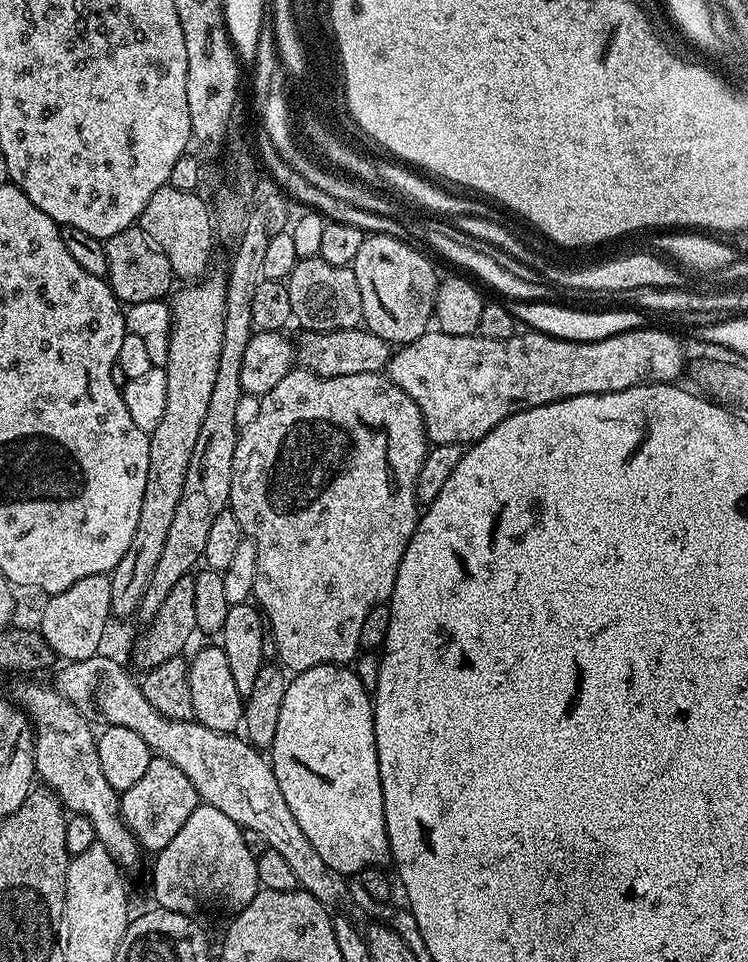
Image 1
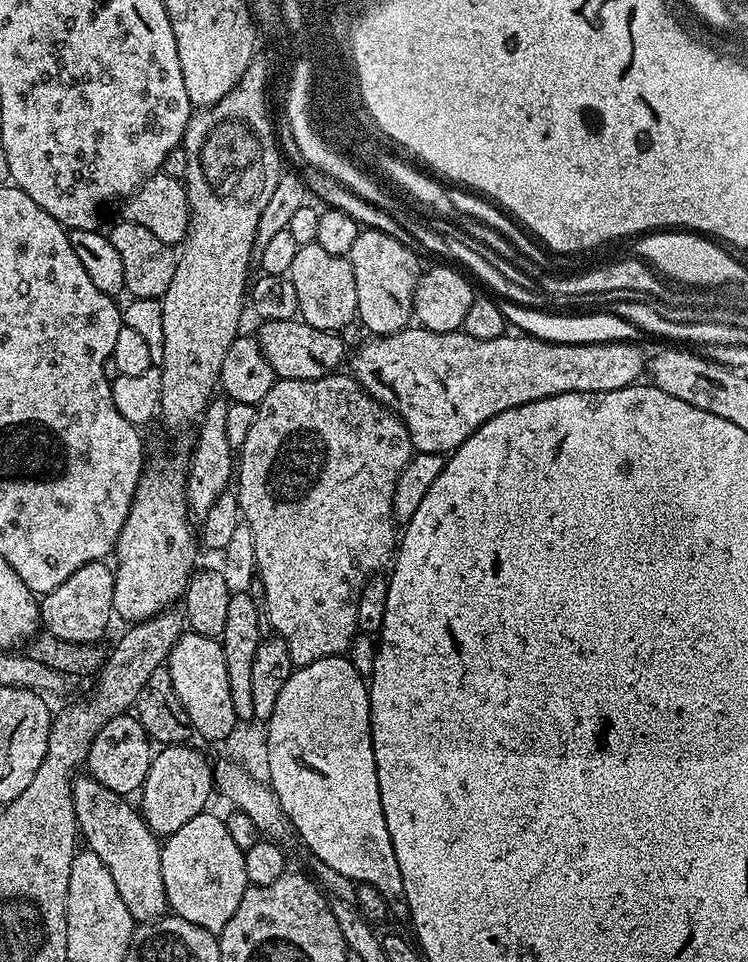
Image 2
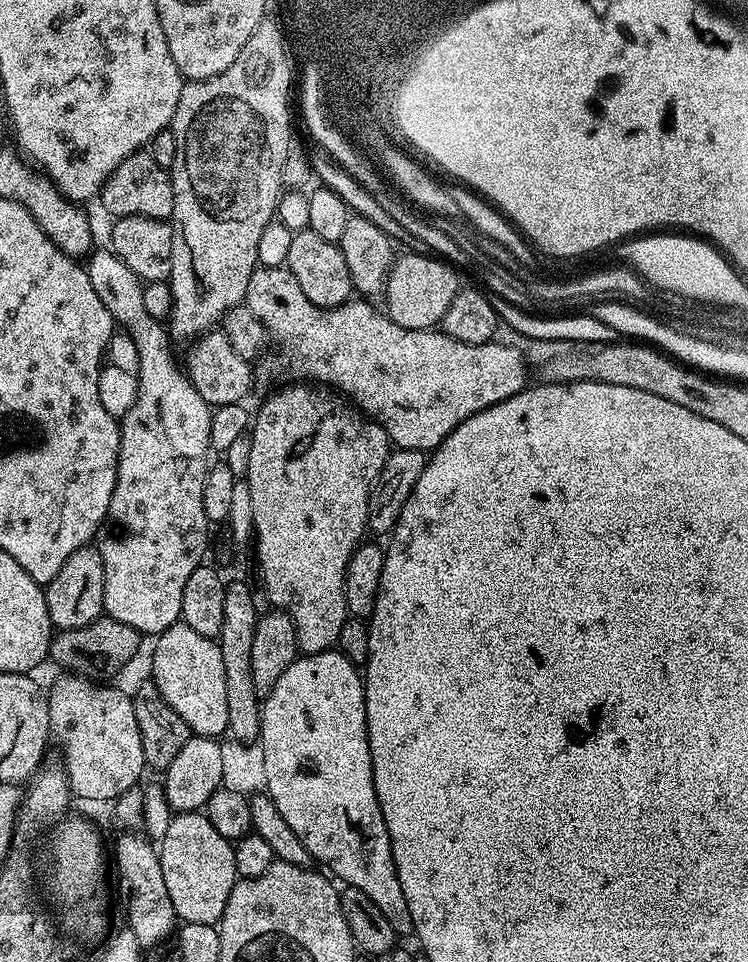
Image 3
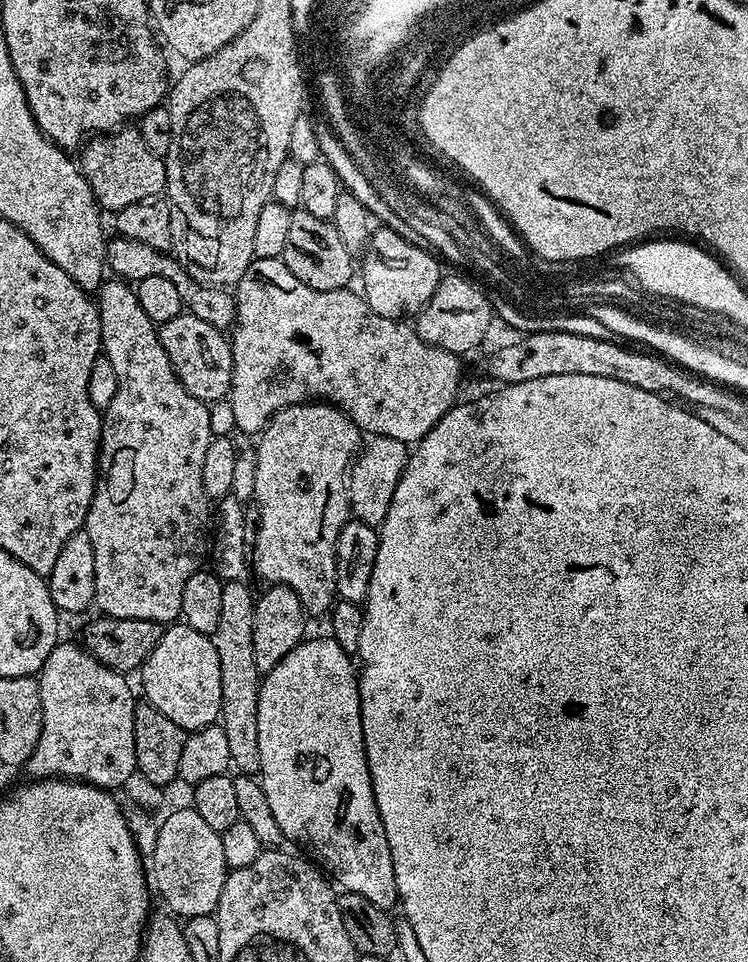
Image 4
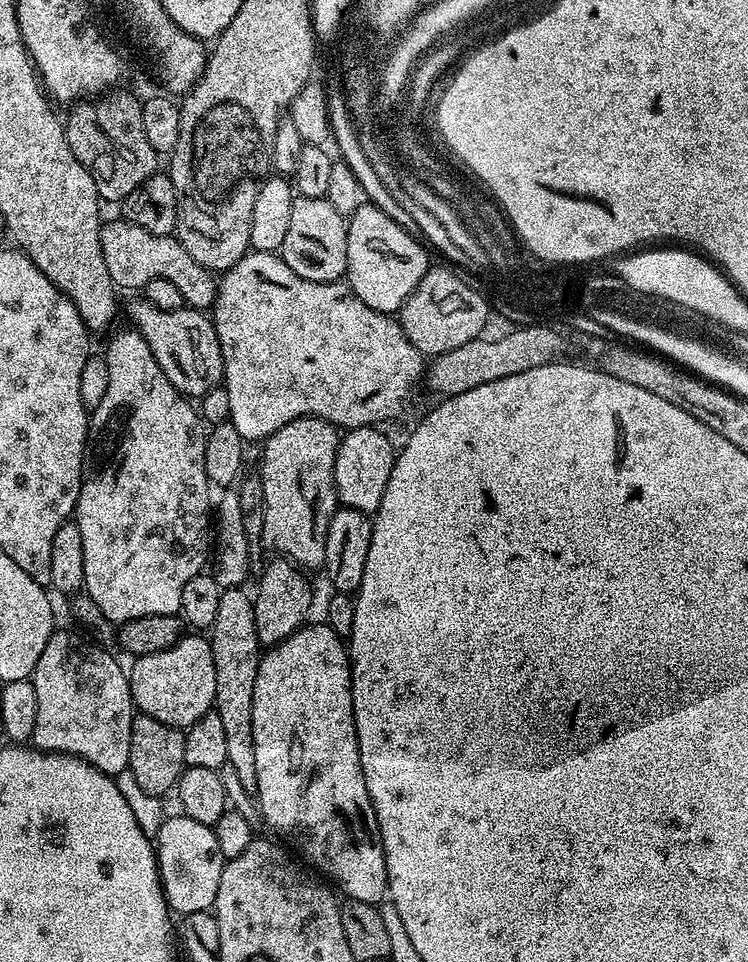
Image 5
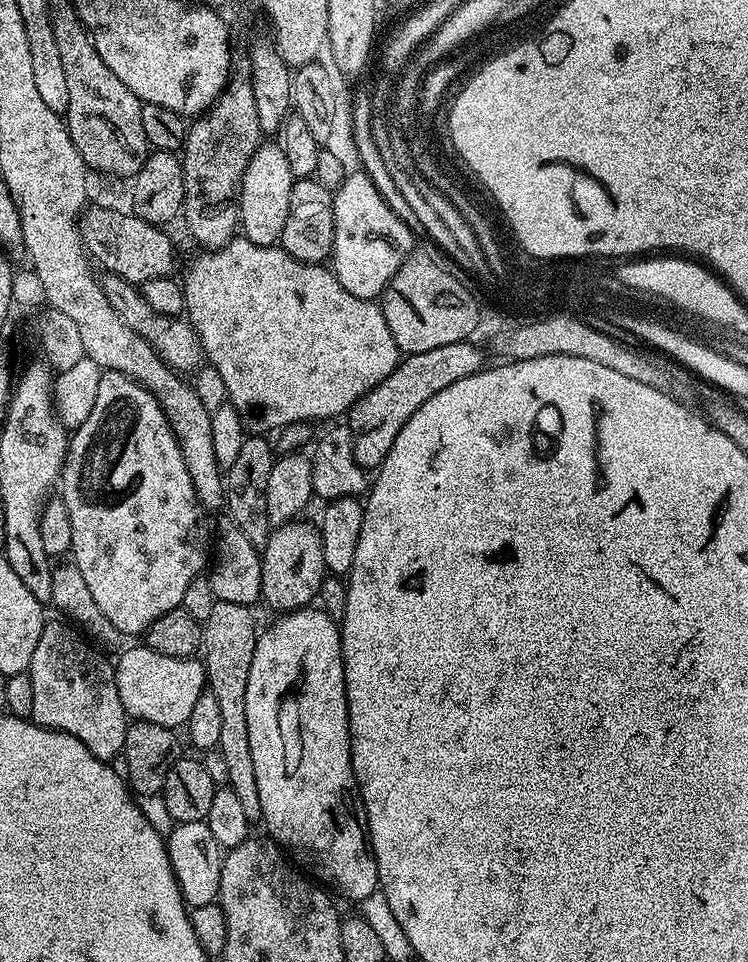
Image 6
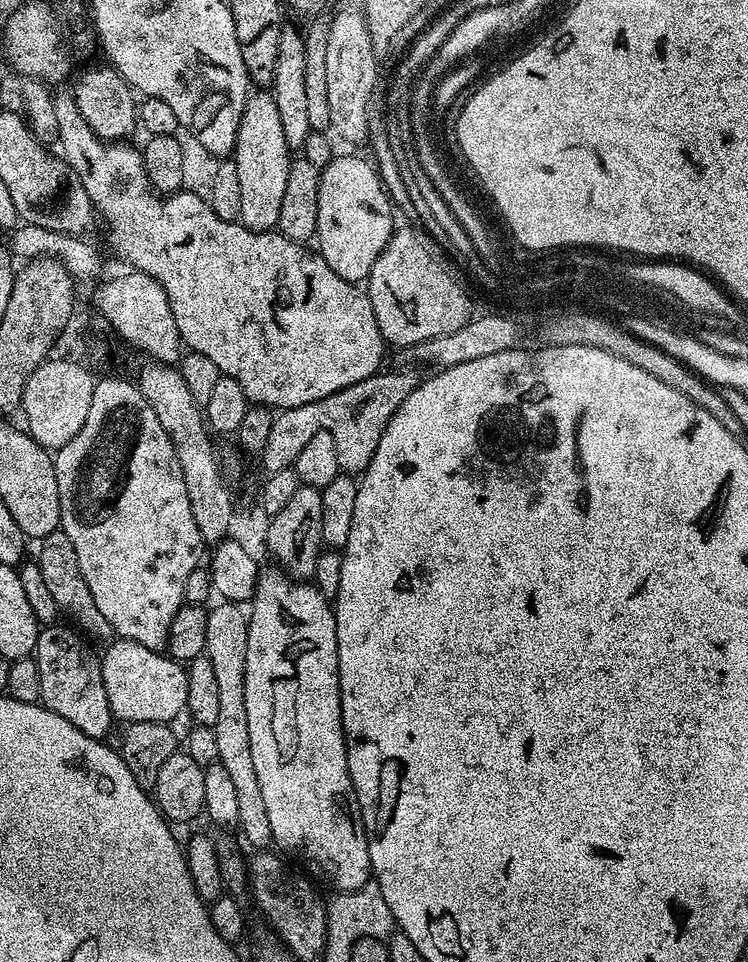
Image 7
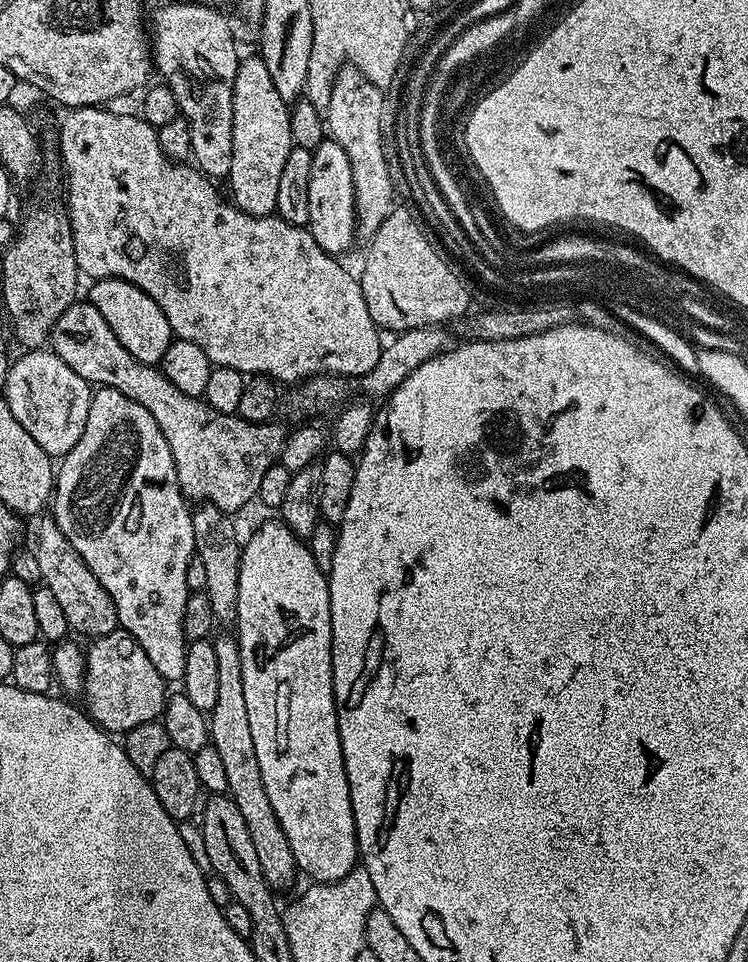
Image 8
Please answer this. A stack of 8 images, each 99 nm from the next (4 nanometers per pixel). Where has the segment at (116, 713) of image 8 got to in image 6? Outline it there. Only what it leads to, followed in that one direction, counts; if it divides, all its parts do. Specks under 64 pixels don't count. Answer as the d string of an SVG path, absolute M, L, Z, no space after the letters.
M125 647L119 653L120 661L117 659L114 664L124 711L133 721L154 722L173 730L179 729L179 724L180 727L187 725L194 706L198 706L198 698L206 690L203 663L196 658L166 658L166 654L139 647Z

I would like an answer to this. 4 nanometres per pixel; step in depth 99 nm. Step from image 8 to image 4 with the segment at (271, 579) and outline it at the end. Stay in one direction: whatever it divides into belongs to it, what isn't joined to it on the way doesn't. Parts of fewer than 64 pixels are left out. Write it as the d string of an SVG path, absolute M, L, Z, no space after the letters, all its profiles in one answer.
M305 638L300 641L298 647L290 650L290 654L286 654L286 658L282 658L282 662L278 662L278 666L274 666L274 670L263 673L260 681L260 693L258 694L258 754L260 755L258 779L262 790L266 794L266 802L270 802L270 814L274 814L274 819L278 821L278 826L282 830L285 841L291 842L293 840L294 843L301 844L305 848L303 851L313 861L319 862L321 865L328 864L329 869L327 868L327 871L330 873L331 879L337 885L340 883L339 887L343 891L362 894L362 898L374 902L374 906L379 908L395 909L398 904L398 897L396 883L394 882L394 862L390 858L390 842L386 842L386 830L382 826L382 818L378 814L378 806L374 802L374 790L370 782L366 746L362 738L358 668L353 657L344 652L342 646L338 646L336 640L331 638L325 638L325 640Z

